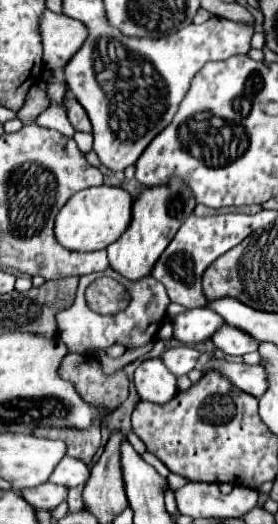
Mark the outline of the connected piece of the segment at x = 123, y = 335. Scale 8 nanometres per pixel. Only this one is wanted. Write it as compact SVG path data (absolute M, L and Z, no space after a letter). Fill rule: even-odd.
M106 269L104 273L92 273L92 275L84 275L80 277L80 283L78 283L78 291L76 291L76 301L72 307L60 311L56 315L56 321L58 321L58 337L60 341L64 341L68 345L68 349L72 353L86 353L88 349L94 349L94 347L100 347L100 349L108 349L110 345L124 345L126 349L134 349L134 347L144 347L148 343L154 343L154 337L166 317L166 309L168 309L170 301L168 301L168 295L166 295L166 289L164 285L160 285L160 281L156 281L154 277L144 277L140 281L128 281L126 277L118 275L114 269ZM100 275L104 277L114 277L118 283L124 285L124 289L128 291L130 295L130 303L124 311L116 313L116 315L98 315L94 313L88 305L86 305L86 299L84 299L84 291L86 287L98 279Z

